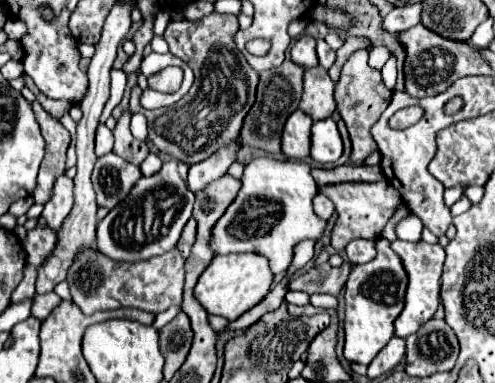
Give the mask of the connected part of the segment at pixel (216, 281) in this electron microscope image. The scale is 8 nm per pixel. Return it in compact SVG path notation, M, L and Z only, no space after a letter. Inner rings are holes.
M243 252L215 256L195 286L195 298L203 304L203 308L207 308L209 314L219 314L229 320L237 320L243 312L251 310L265 298L271 288L271 282L273 274L269 268L269 260L261 254Z

